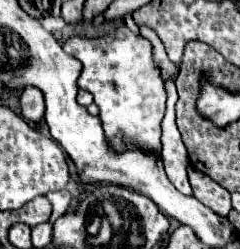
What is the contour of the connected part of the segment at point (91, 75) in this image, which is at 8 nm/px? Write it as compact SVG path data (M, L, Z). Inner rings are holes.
M121 25L115 33L99 39L71 37L65 41L63 51L81 61L83 71L77 83L95 97L99 117L105 121L107 139L123 135L129 149L159 151L167 91L151 57L149 41Z

